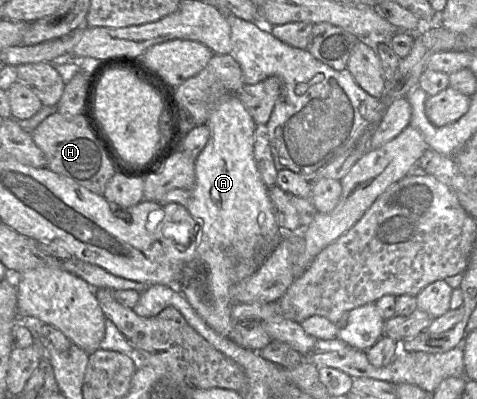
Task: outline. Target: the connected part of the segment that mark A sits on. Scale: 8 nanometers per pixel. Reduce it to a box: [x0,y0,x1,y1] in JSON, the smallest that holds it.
[154,93,284,337]

